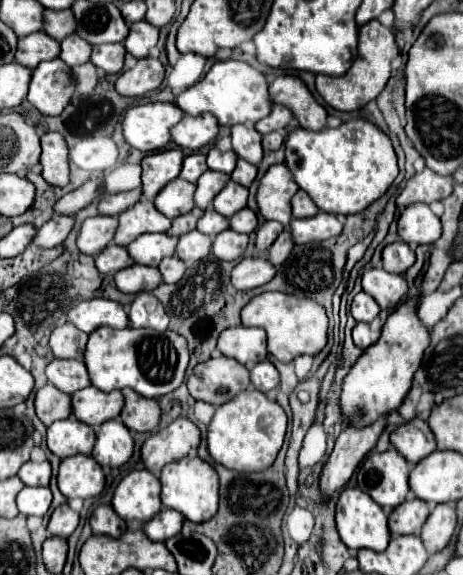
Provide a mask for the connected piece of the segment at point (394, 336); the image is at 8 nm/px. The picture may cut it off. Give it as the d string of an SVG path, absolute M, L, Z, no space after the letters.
M414 298L400 304L386 320L380 340L366 348L358 362L352 366L342 384L340 410L346 424L368 426L376 422L382 414L396 410L412 386L412 378L422 362L424 350L430 346L430 330L422 326L416 314L418 302Z

